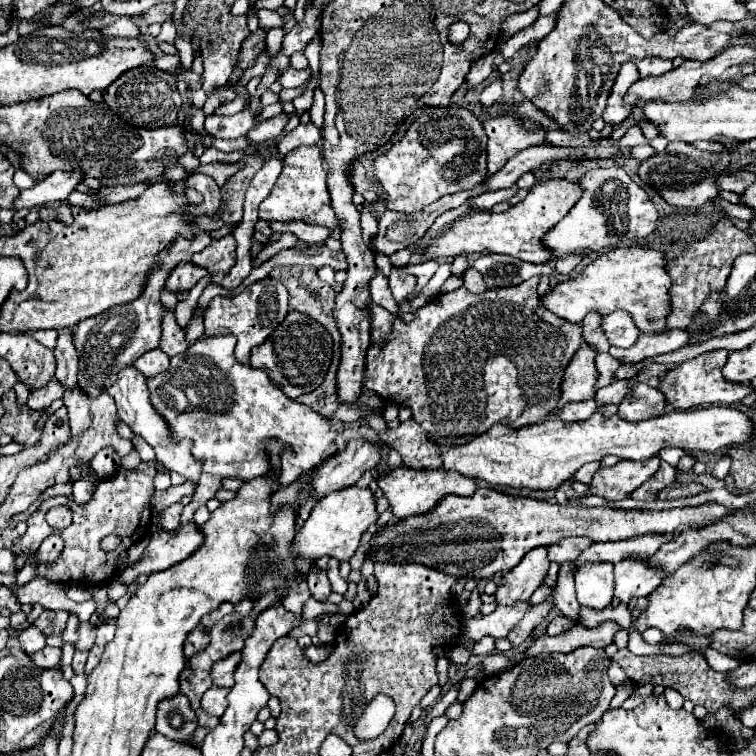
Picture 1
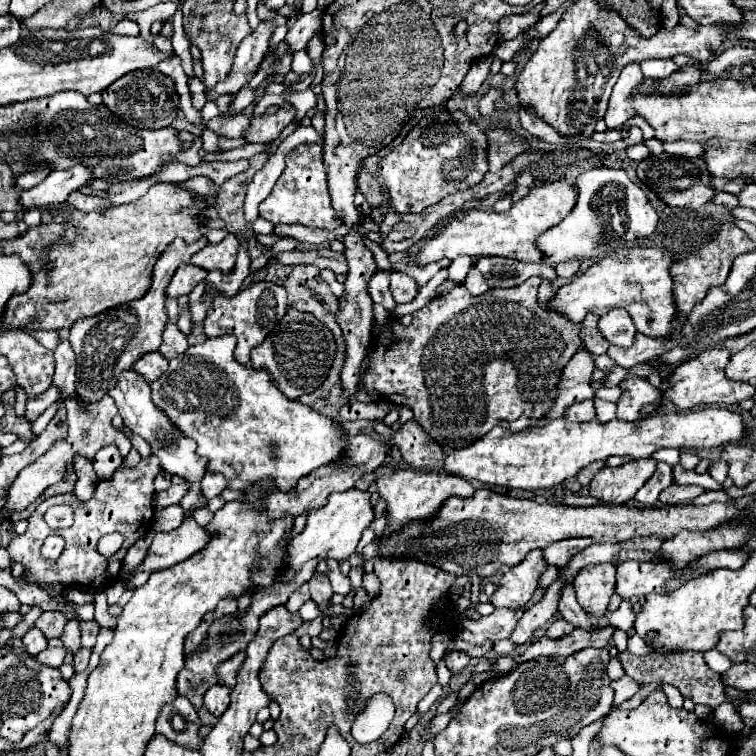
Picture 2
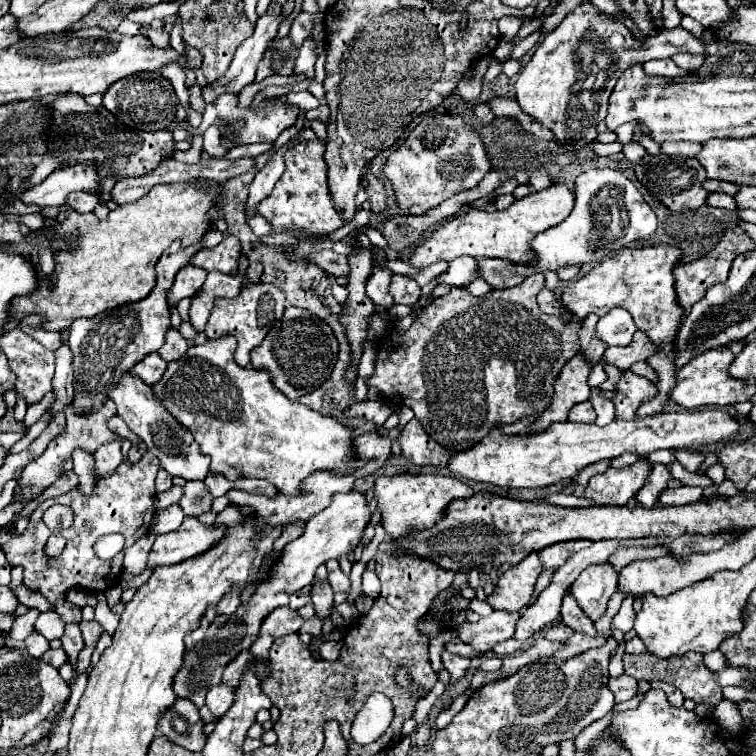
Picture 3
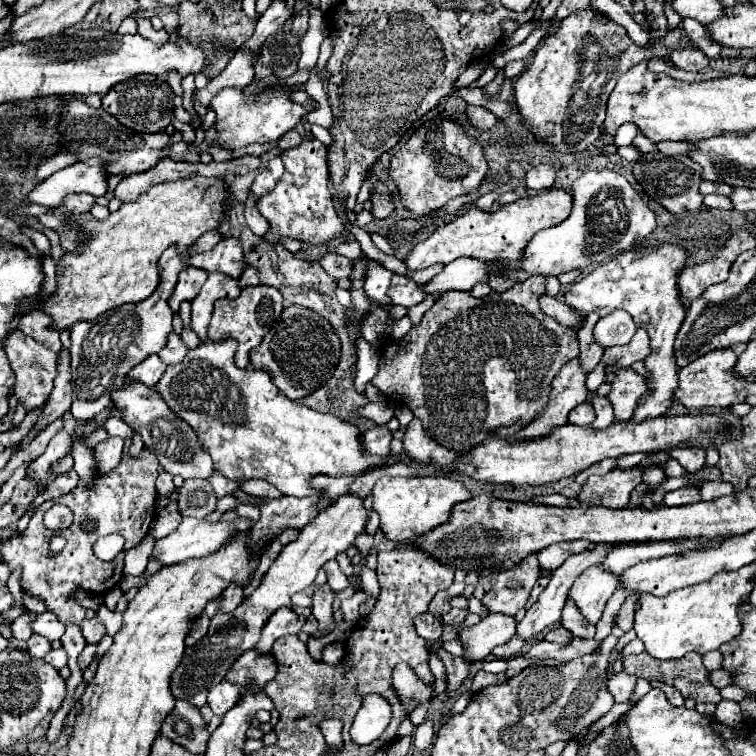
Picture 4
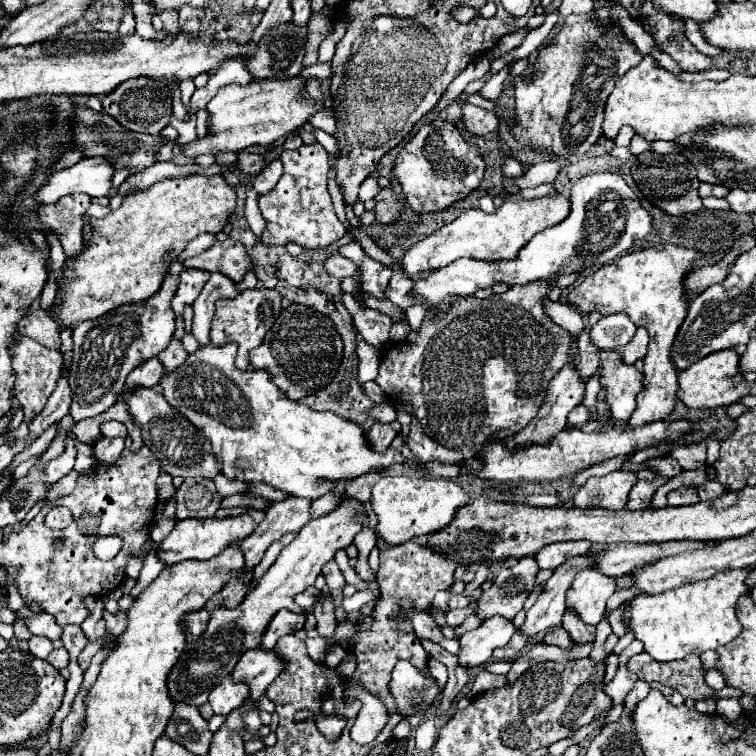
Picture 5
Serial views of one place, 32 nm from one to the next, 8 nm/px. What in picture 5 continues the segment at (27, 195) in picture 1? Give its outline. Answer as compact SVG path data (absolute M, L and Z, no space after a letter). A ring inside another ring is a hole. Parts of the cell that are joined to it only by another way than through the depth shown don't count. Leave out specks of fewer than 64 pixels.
M102 156L82 158L78 164L58 170L50 180L36 190L34 200L38 204L56 204L62 196L84 192L88 196L106 196L110 190L112 166Z

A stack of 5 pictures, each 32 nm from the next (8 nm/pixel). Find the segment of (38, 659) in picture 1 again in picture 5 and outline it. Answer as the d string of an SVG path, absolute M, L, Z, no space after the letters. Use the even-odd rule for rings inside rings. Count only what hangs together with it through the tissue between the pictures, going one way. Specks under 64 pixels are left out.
M58 648L58 650L52 650L50 652L50 656L46 658L52 666L56 666L58 670L62 670L62 668L66 668L68 666L68 652L64 650L64 648Z

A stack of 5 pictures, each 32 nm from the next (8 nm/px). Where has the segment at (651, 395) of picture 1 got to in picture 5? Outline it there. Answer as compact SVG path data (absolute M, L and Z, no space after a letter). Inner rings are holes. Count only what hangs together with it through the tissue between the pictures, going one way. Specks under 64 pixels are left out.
M602 350L600 354L600 376L600 384L608 390L606 402L612 410L612 418L628 422L628 416L636 410L636 396L644 390L644 376L634 366L622 364L610 350Z

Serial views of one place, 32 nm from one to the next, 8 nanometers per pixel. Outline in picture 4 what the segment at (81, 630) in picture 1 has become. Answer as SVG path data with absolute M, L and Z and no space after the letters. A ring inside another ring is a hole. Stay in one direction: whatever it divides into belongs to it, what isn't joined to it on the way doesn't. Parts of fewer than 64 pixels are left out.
M96 618L84 620L84 622L80 624L80 628L82 628L82 634L84 634L84 638L86 638L88 644L98 644L100 638L106 634L106 632L104 632L104 626L102 626Z

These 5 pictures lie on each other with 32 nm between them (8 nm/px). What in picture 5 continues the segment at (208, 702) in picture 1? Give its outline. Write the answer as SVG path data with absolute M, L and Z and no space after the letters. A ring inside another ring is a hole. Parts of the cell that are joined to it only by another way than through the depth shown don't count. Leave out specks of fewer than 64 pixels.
M226 676L212 692L210 692L210 706L214 710L214 714L222 714L226 716L232 708L238 708L244 704L244 700L248 698L248 686L246 684L238 684L232 682L230 676Z

